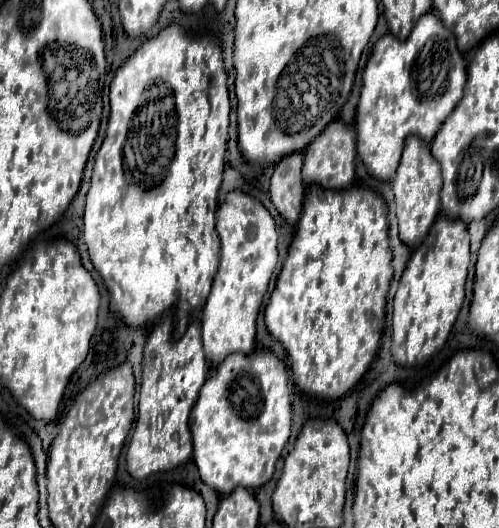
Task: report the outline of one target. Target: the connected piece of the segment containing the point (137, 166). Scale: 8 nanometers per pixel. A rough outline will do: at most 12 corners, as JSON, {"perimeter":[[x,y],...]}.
{"perimeter":[[218,39],[112,79],[84,243],[128,327],[178,341],[220,263]]}

